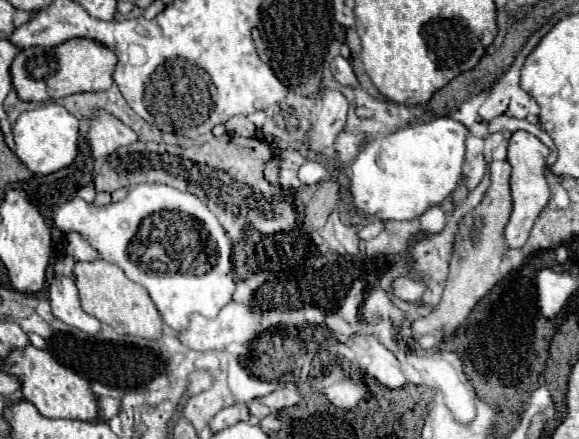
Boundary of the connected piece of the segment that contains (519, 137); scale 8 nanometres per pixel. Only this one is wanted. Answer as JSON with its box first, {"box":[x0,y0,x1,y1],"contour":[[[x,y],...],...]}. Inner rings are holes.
{"box":[505,131,551,247],"contour":[[[515,131],[509,137],[507,161],[511,165],[511,193],[513,193],[513,211],[511,211],[511,219],[505,227],[505,241],[509,247],[523,247],[525,245],[539,213],[543,211],[543,207],[551,199],[549,187],[547,187],[547,181],[543,175],[547,157],[549,157],[549,149],[535,135],[531,135],[527,131]]]}

